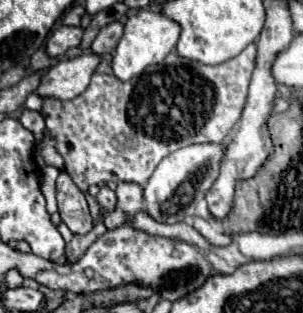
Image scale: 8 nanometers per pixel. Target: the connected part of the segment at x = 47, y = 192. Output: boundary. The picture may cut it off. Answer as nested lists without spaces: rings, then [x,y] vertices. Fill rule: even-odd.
[[[45,166],[41,172],[41,190],[47,200],[47,212],[55,214],[57,212],[57,200],[55,200],[55,180],[59,176],[59,170],[55,166]]]

